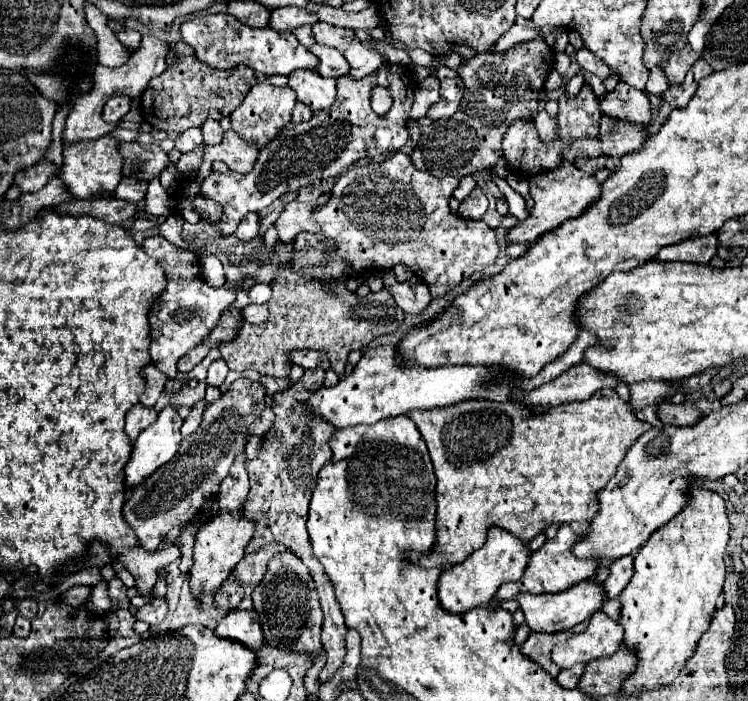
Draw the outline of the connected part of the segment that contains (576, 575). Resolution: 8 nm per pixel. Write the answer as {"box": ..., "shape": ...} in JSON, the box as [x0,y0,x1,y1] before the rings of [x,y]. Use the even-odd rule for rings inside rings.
{"box":[496,524,598,600],"shape":[[[560,524],[558,528],[558,534],[552,538],[552,540],[546,540],[542,548],[538,548],[536,552],[532,552],[530,556],[530,562],[528,562],[528,568],[524,572],[524,576],[518,580],[518,582],[510,582],[510,584],[502,584],[496,592],[496,600],[506,600],[506,598],[514,598],[522,592],[528,592],[528,594],[544,594],[544,592],[562,592],[566,588],[570,588],[572,584],[580,582],[580,580],[586,580],[586,578],[592,578],[596,574],[596,568],[598,568],[598,562],[584,562],[584,560],[578,560],[574,558],[574,554],[570,552],[570,546],[578,540],[578,536],[570,530],[568,524]]]}

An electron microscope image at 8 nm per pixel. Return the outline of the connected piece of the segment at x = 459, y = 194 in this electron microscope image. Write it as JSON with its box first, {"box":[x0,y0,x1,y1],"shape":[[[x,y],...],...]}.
{"box":[452,176,476,202],"shape":[[[464,176],[462,180],[460,180],[460,186],[452,192],[452,198],[456,198],[458,202],[462,202],[472,190],[476,188],[476,182],[474,182],[474,178],[472,176]]]}

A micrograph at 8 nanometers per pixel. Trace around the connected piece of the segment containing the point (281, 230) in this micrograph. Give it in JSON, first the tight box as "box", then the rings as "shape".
{"box":[276,200,320,242],"shape":[[[296,200],[290,202],[290,204],[282,210],[280,218],[276,220],[276,230],[278,230],[278,236],[280,236],[282,242],[294,240],[294,238],[296,238],[300,232],[304,232],[304,230],[314,232],[314,234],[320,232],[316,220],[312,218],[310,208],[308,208],[306,204],[302,204],[302,202],[296,202]]]}

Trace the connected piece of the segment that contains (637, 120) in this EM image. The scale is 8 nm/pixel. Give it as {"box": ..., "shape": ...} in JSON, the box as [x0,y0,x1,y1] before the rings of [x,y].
{"box":[598,82,652,126],"shape":[[[618,82],[612,92],[606,92],[598,100],[598,108],[604,116],[616,120],[628,120],[630,124],[648,126],[652,120],[652,102],[644,90],[636,90],[626,82]]]}

